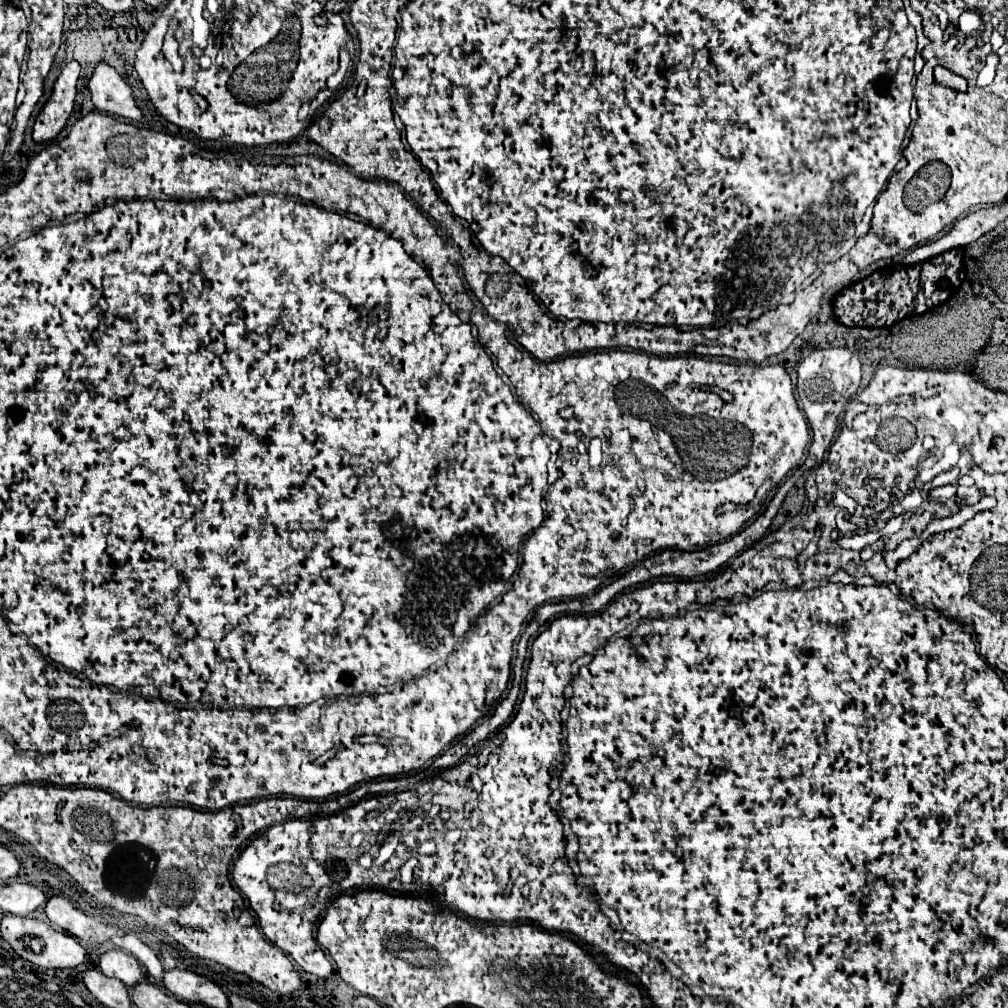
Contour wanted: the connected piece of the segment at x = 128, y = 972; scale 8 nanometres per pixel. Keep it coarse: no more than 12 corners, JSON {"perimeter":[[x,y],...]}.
{"perimeter":[[122,949],[106,951],[98,969],[134,987],[142,969]]}

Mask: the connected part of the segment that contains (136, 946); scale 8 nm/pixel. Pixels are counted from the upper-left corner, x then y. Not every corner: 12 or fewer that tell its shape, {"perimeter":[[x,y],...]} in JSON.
{"perimeter":[[124,935],[120,947],[146,967],[156,981],[164,967],[146,943]]}

